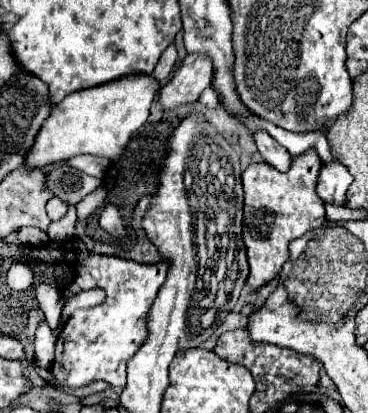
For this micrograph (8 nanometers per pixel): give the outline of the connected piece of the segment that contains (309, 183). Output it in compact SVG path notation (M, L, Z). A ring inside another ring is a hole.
M308 150L292 158L292 168L288 172L276 172L270 164L250 164L244 174L244 218L242 218L242 238L248 254L248 286L250 290L260 290L264 284L274 280L284 262L290 258L288 244L308 230L314 230L326 222L324 202L316 196L316 180L322 164L314 150Z

